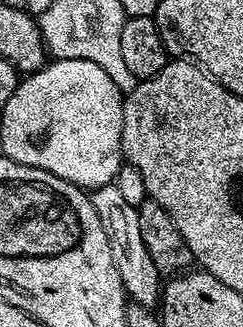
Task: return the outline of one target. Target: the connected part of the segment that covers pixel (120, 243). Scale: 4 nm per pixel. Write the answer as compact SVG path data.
M115 182L95 188L90 198L102 221L102 229L106 229L106 241L110 241L110 254L114 256L114 269L118 269L118 277L122 277L125 295L135 306L155 308L162 294L162 273L150 258L146 241L142 241L142 229L138 229L137 207L125 201Z

